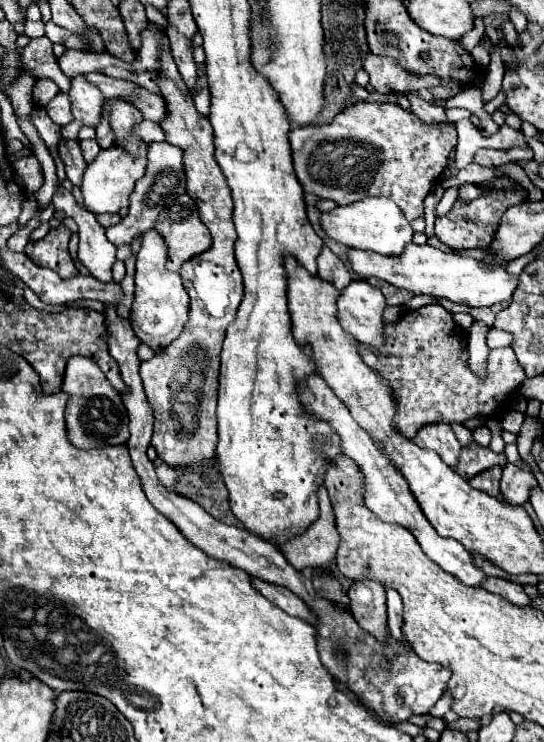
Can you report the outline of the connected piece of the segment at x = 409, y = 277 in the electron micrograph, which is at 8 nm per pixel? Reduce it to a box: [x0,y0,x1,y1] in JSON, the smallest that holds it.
[348,244,516,306]

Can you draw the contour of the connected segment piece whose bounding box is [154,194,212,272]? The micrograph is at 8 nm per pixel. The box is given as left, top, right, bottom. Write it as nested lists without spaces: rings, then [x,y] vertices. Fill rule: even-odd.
[[[188,194],[178,196],[170,206],[166,206],[158,214],[154,230],[166,242],[166,268],[172,272],[178,272],[186,260],[202,254],[212,244],[210,232],[202,224],[198,208]]]

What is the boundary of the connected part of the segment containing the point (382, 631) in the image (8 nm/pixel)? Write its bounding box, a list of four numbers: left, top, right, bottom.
[348,582,388,644]

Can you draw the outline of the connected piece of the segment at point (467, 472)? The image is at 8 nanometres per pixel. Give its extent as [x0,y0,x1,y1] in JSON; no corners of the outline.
[452,440,506,478]

